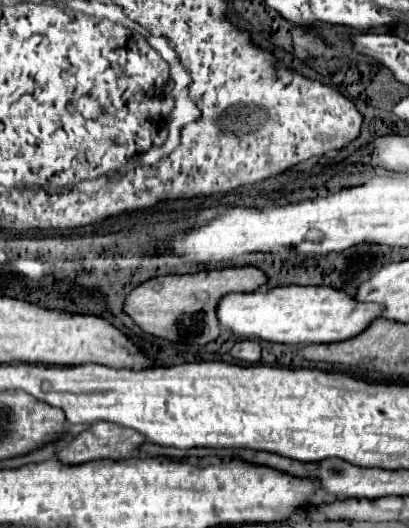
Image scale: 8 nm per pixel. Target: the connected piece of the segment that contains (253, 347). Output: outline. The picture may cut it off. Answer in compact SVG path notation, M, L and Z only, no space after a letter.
M238 341L232 351L232 357L240 359L240 361L248 361L248 363L258 363L260 361L260 345L256 341Z

